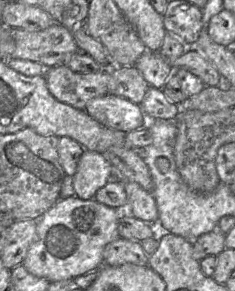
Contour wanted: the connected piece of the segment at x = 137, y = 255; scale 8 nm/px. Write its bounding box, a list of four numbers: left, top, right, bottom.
[103,237,148,267]

